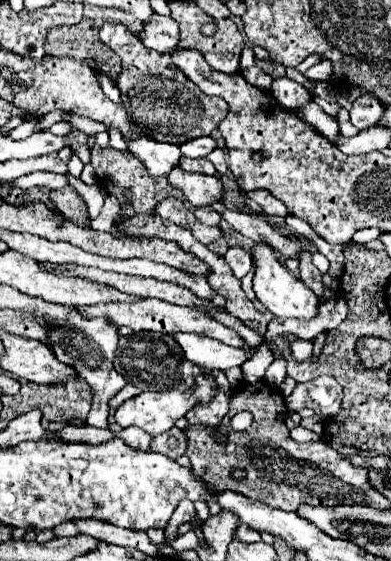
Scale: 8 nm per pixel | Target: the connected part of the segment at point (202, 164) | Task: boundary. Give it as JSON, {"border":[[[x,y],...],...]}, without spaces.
{"border":[[[180,157],[180,167],[184,171],[190,171],[190,173],[206,173],[206,175],[214,175],[216,173],[214,165],[208,159],[204,159],[204,157],[200,157],[200,159]]]}

